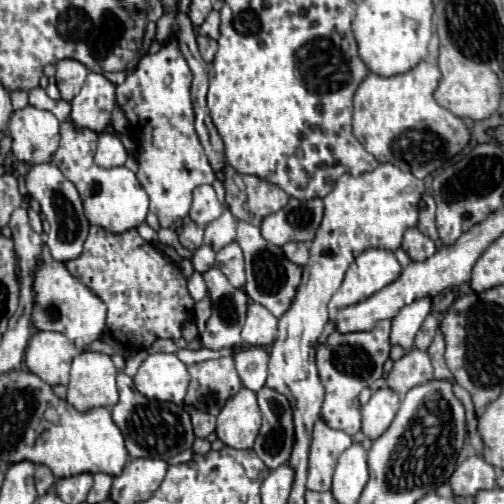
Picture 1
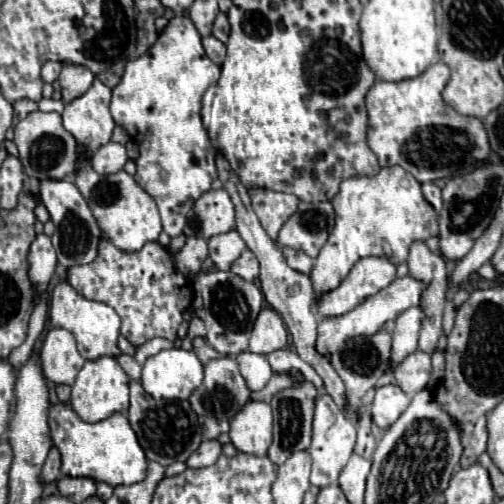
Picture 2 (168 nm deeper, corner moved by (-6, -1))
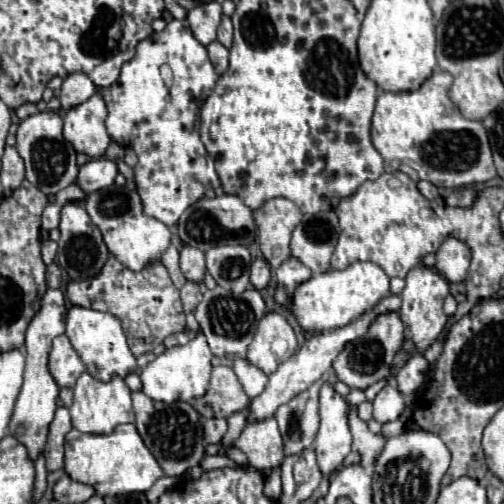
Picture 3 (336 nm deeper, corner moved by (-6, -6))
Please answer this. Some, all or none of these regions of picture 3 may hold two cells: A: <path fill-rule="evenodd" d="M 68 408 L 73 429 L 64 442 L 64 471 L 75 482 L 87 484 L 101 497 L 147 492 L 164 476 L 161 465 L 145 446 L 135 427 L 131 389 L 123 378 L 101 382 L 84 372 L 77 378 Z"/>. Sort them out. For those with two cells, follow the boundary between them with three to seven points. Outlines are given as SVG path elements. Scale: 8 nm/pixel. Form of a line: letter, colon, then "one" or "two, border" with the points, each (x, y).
A: two, border (133, 423), (120, 423), (110, 433), (106, 434), (89, 433), (73, 429)

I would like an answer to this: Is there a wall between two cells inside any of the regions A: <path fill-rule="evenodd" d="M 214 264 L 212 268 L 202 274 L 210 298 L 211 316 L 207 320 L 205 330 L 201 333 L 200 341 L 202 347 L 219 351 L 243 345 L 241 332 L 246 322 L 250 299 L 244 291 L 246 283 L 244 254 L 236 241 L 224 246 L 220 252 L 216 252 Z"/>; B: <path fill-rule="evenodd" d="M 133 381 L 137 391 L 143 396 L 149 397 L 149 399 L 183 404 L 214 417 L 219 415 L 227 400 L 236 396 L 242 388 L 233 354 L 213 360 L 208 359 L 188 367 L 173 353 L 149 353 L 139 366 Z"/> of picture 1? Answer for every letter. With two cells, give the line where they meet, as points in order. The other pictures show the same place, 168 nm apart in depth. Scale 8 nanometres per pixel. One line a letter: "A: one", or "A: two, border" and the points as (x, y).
A: two, border (214, 266), (235, 287), (243, 289)
B: two, border (188, 367), (189, 383), (183, 403)

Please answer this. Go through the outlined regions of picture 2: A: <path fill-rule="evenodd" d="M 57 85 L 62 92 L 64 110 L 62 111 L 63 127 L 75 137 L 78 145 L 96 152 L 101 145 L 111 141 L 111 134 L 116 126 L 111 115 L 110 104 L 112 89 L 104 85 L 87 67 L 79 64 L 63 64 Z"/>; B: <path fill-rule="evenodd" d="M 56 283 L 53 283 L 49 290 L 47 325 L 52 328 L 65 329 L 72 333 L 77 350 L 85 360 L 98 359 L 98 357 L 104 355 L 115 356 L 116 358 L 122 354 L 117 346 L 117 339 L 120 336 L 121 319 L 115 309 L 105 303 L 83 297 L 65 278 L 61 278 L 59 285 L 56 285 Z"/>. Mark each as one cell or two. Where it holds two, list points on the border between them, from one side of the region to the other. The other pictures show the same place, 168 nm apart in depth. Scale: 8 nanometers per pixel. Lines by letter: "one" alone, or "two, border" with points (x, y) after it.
A: two, border (96, 78), (83, 94), (64, 104)
B: one

